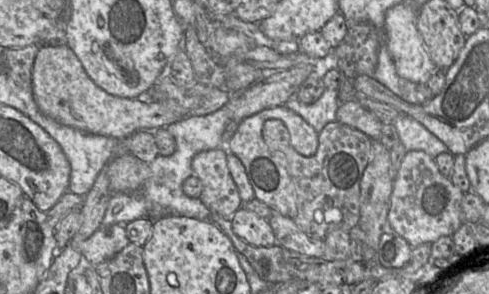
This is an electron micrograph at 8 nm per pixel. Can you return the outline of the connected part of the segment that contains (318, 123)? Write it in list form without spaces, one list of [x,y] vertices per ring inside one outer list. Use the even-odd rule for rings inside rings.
[[[326,89],[322,96],[312,104],[305,104],[292,97],[285,103],[290,110],[300,115],[309,123],[317,133],[330,122],[336,120],[336,112],[339,106],[338,90]]]

